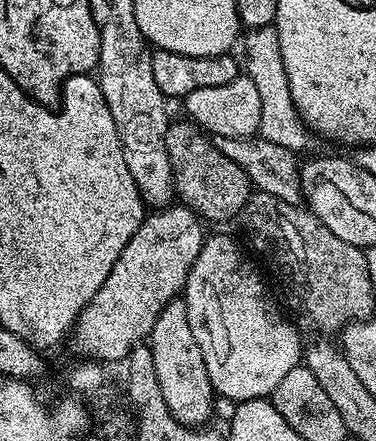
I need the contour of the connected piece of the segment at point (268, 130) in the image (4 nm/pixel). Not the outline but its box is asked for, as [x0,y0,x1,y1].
[243,26,310,154]

